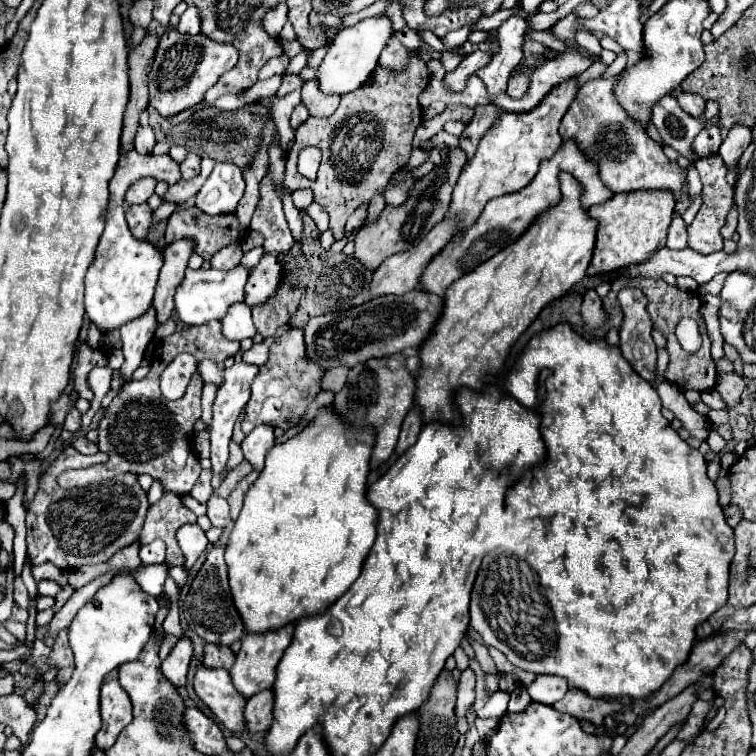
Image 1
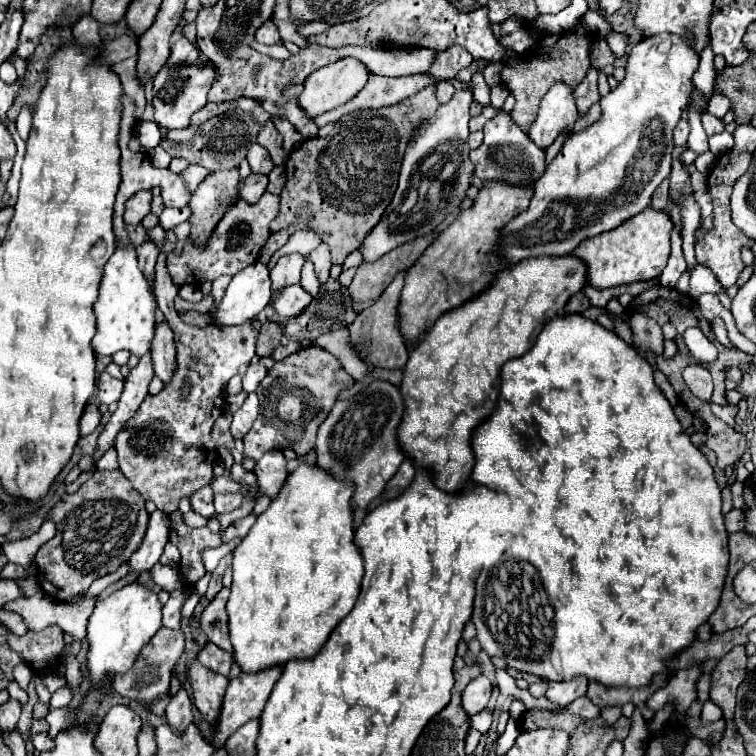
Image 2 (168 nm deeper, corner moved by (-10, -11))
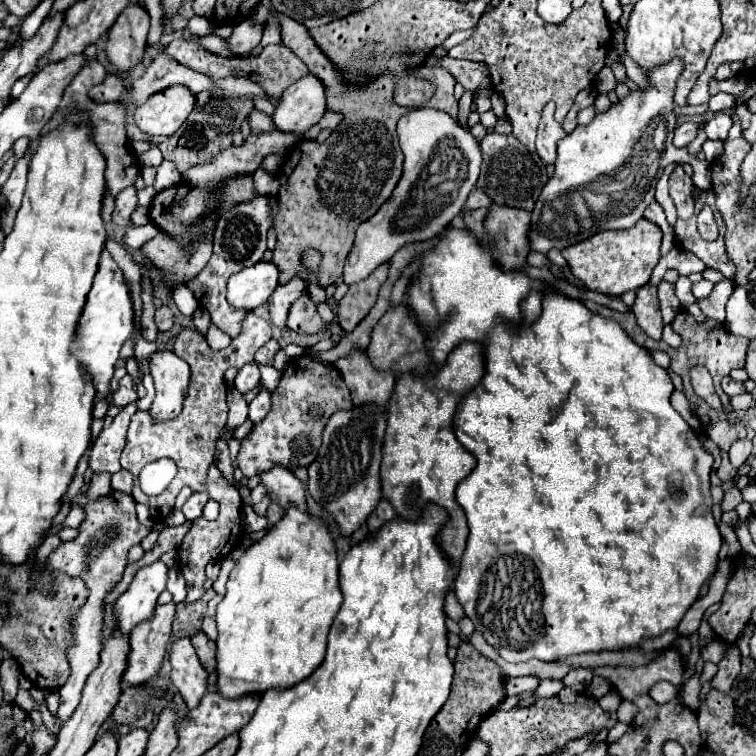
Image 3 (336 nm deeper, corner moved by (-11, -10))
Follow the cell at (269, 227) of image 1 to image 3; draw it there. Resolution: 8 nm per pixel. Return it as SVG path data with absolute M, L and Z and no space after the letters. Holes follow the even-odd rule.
M301 277L291 279L285 285L279 285L275 289L275 293L269 299L269 313L271 313L271 321L273 325L285 329L285 319L287 319L287 311L291 307L291 303L299 297L307 293L307 283L303 283Z

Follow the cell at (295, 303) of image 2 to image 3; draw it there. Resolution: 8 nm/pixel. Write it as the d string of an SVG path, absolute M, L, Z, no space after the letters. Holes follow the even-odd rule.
M305 293L301 295L289 309L287 315L287 327L297 331L297 333L317 333L319 329L329 329L332 335L339 335L342 337L344 331L337 322L331 324L323 323L323 319L317 313L317 305L313 303L313 299Z

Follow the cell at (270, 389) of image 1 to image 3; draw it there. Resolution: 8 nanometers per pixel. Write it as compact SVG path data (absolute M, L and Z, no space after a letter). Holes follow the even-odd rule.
M303 353L301 357L289 359L277 389L273 391L271 409L261 423L255 423L249 435L241 441L241 449L237 453L237 467L245 477L259 475L267 471L273 463L281 463L283 467L307 467L315 461L321 431L337 409L353 407L351 393L347 391L339 371L331 363L321 363L311 355Z

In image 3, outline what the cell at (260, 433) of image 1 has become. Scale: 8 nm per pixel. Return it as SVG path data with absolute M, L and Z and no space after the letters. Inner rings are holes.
M277 463L271 469L263 471L261 483L267 487L269 499L279 507L287 507L287 503L297 503L299 509L307 509L305 487L287 467Z

